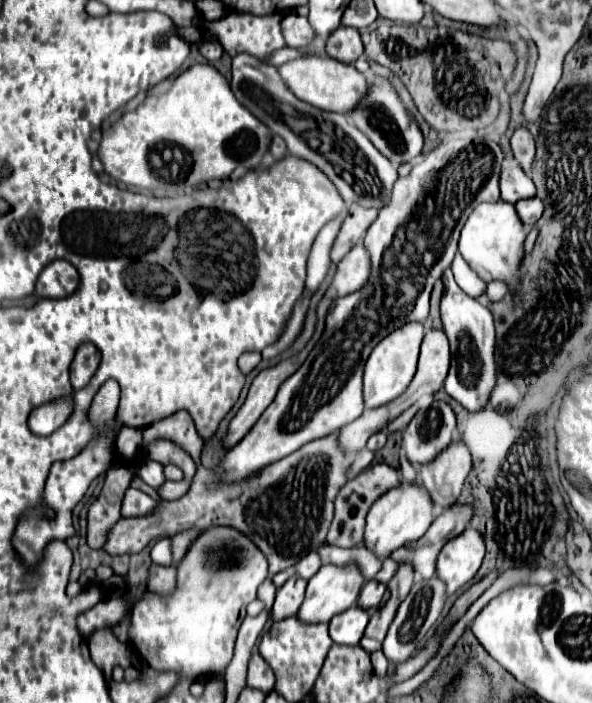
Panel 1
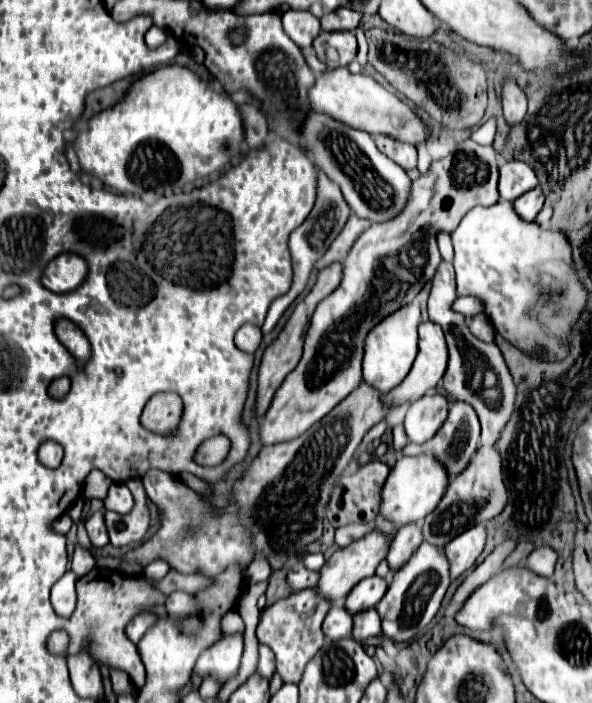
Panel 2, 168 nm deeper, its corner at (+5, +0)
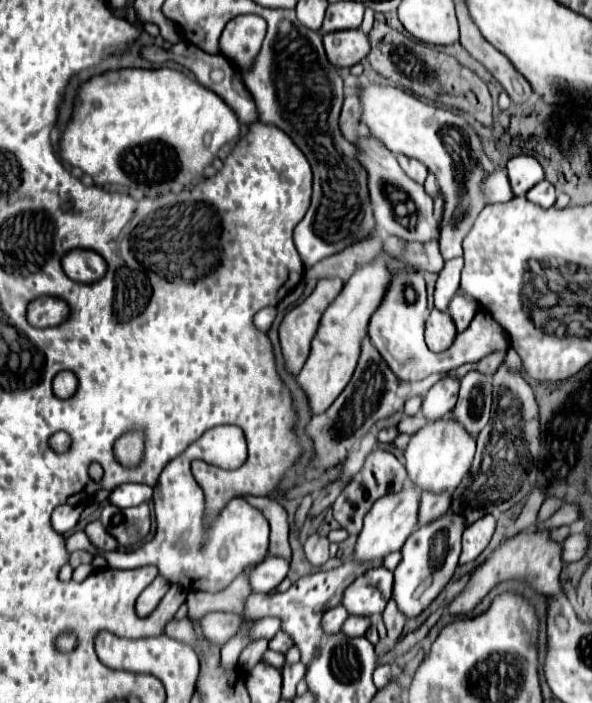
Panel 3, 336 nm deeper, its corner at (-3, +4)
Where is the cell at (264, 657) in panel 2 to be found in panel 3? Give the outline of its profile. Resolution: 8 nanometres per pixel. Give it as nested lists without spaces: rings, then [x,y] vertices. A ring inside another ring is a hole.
[[[277,632],[277,634],[269,640],[269,648],[275,650],[275,652],[287,654],[287,650],[289,650],[291,646],[293,646],[293,644],[291,644],[291,638],[289,638],[285,632]]]

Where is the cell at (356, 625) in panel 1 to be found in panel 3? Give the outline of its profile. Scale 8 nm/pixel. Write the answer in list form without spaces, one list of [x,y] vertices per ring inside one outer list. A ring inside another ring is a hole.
[[[335,606],[331,610],[327,610],[323,614],[323,630],[327,634],[335,634],[335,632],[341,632],[345,620],[349,618],[349,612],[343,608],[343,606]]]

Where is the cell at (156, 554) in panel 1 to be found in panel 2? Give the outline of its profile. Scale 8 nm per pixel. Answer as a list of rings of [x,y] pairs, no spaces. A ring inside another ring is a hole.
[[[155,560],[155,562],[151,562],[151,564],[143,570],[143,574],[145,574],[149,580],[153,580],[153,582],[159,582],[167,572],[169,572],[169,566],[167,566],[167,562],[163,562],[163,560]]]

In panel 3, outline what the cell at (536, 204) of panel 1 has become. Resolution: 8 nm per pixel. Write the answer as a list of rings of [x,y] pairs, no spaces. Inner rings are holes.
[[[541,180],[531,192],[527,192],[527,200],[541,206],[541,208],[551,208],[555,204],[555,188],[551,182]]]

